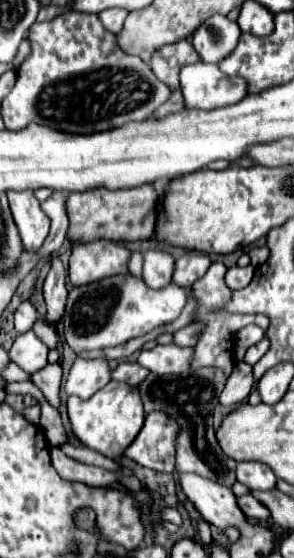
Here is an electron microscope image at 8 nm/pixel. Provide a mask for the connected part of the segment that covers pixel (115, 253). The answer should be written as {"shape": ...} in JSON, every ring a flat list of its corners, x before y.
{"shape":[[91,241,73,243,69,257,69,281,73,287,81,287,103,277,115,277,129,273,127,261,131,251,123,243,115,241]]}

